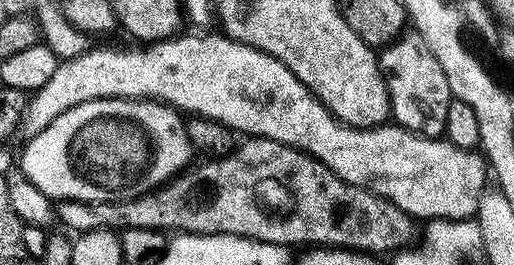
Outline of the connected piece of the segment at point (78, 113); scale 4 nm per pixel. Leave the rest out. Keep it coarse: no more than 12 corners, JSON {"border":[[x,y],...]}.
{"border":[[96,99],[32,136],[54,201],[154,191],[195,155],[156,99]]}

